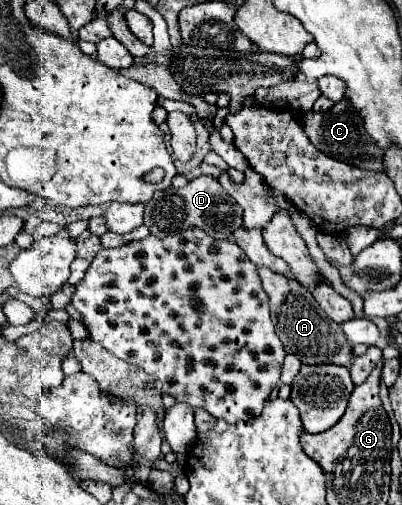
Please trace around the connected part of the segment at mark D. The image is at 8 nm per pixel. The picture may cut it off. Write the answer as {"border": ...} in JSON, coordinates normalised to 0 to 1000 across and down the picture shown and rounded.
{"border":[[[498,349],[473,356],[458,372],[413,372],[383,380],[358,416],[358,448],[373,451],[378,467],[418,467],[453,459],[458,451],[502,451],[532,471],[567,471],[587,451],[602,448],[602,408],[542,364],[532,349]]]}

